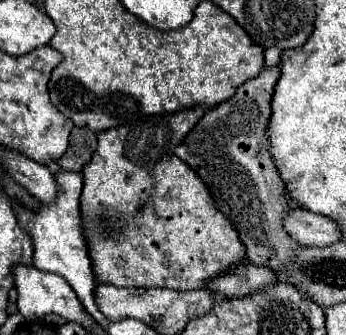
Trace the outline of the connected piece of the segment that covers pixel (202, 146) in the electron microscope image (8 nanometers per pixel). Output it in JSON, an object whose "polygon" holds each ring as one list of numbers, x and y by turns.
{"polygon":[[264,65,258,77,252,77,238,87,234,97,208,109,202,115,202,119,194,125,194,129,186,135,186,139,174,149,176,157,184,159,184,163,190,165,194,173,210,189,210,195,216,207,230,219,230,223,238,231,240,241,246,247,248,259,266,267,276,267,276,265,284,267,288,259,292,259,292,251,298,247,296,243,292,243,292,239,288,239,288,233,282,227,282,217,290,211,292,197,284,189,284,183,276,171,276,163,268,153,266,127,270,119,270,101,272,101,272,93,278,77,280,77,280,65,274,65,274,67]]}

